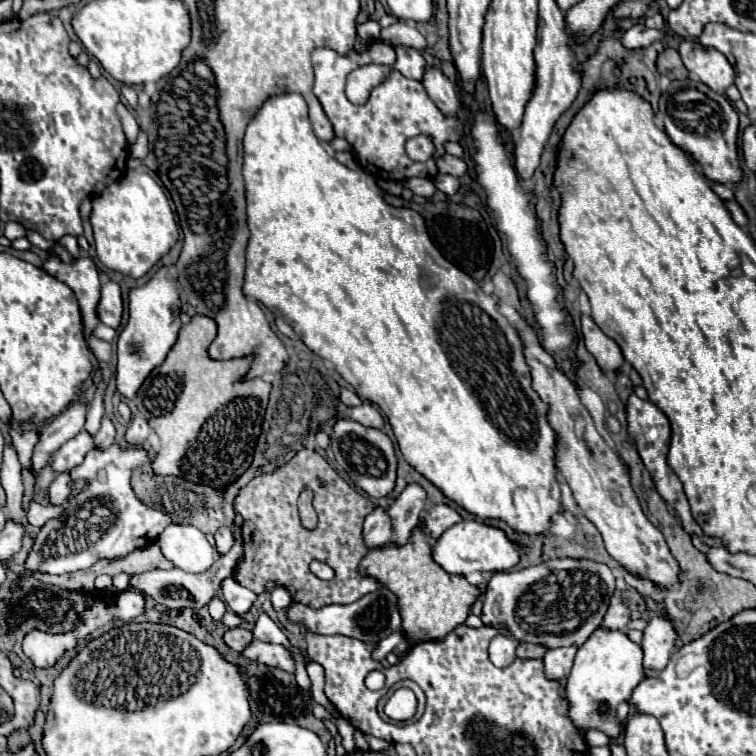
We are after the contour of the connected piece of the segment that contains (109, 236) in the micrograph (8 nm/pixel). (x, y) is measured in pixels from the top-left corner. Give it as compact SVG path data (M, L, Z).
M130 170L92 198L90 224L98 260L124 276L142 278L178 242L178 226L162 188L148 174Z

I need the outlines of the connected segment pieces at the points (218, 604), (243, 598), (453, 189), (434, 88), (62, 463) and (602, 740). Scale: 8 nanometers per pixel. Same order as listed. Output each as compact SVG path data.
M216 594L212 600L210 600L208 608L210 608L210 616L212 616L216 622L220 622L220 618L222 618L222 614L224 614L226 606L224 606L224 602L220 600L220 596L218 596L218 594Z
M226 578L222 582L222 594L224 594L224 600L226 604L238 614L238 616L244 616L246 612L250 612L252 604L256 602L256 594L244 586L240 586L234 578Z
M436 174L436 176L434 176L434 184L436 184L436 188L438 188L440 192L444 192L444 194L448 194L448 196L456 194L456 192L458 192L458 186L460 186L458 178L448 176L448 174Z
M432 66L426 68L424 88L426 88L430 100L438 106L438 110L442 114L456 116L456 112L458 112L458 96L456 96L454 84L440 70L436 70Z
M82 430L80 434L76 434L72 440L68 440L56 450L54 462L52 462L54 472L70 472L74 466L78 466L84 460L84 456L92 448L94 448L92 436L86 430Z
M588 730L586 742L589 747L604 746L609 744L610 739L598 730Z

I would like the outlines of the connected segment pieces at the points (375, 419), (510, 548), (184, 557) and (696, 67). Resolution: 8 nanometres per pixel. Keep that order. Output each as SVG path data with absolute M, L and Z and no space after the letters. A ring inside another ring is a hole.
M364 402L360 406L350 408L350 414L348 416L354 422L360 422L362 426L368 426L368 428L382 428L384 426L384 420L382 420L380 412L370 402Z
M462 520L450 526L448 530L444 530L444 534L436 540L432 548L432 558L448 574L456 574L456 576L466 576L476 570L478 572L504 572L518 564L520 548L514 546L506 538L506 534L498 528L480 524L476 520Z
M170 524L156 540L162 554L184 572L206 572L214 564L214 550L194 526Z
M692 40L680 42L678 52L690 74L698 76L698 80L704 82L710 90L724 94L726 88L734 84L734 70L722 52L706 50Z

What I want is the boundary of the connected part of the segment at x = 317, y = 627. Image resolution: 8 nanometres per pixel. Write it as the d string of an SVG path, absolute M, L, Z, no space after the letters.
M380 588L372 594L366 594L358 602L352 602L352 604L344 604L344 606L332 604L332 606L322 606L318 610L310 608L306 604L294 602L286 610L286 618L294 624L304 626L306 630L310 630L314 634L342 634L342 636L350 636L350 638L356 638L356 640L362 640L362 642L372 642L372 644L376 644L382 638L396 632L402 624L402 618L398 614L396 598L386 588Z

